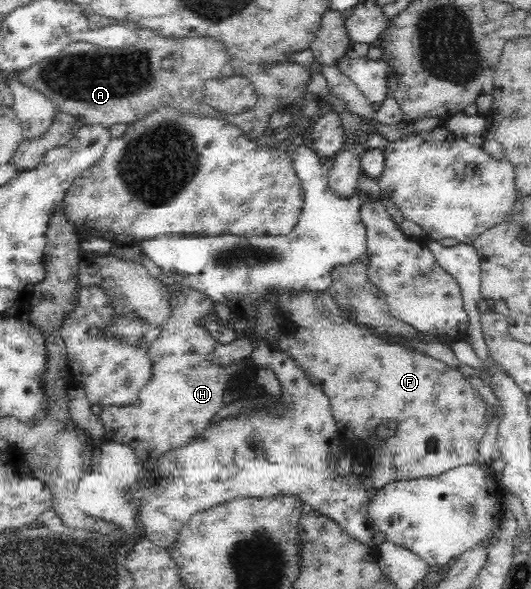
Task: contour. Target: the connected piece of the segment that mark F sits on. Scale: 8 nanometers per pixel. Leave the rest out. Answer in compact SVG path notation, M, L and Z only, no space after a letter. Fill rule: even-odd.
M328 291L320 294L302 293L286 294L284 296L270 294L269 298L266 298L264 302L257 303L257 306L254 307L254 317L251 319L249 319L247 313L244 311L237 308L229 309L235 315L236 319L247 321L247 329L254 332L255 340L266 341L267 343L270 343L270 345L274 345L275 347L280 348L283 352L286 352L286 354L297 363L297 366L309 376L310 382L325 392L326 397L328 397L328 400L331 403L332 416L334 416L337 425L341 428L339 438L341 439L343 446L350 447L352 454L358 462L363 463L364 469L360 477L363 479L366 488L373 487L376 490L381 490L386 484L394 483L394 481L439 476L442 475L442 472L450 471L455 467L478 463L478 445L480 445L482 436L486 431L488 405L484 402L483 397L478 391L472 387L468 378L464 377L464 374L458 369L448 367L445 363L442 363L429 355L421 354L414 349L390 344L380 337L376 337L374 334L370 333L370 329L364 326L359 326L352 320L348 320L344 317L342 308L334 302L334 298L328 294ZM390 419L394 419L397 423L394 437L386 438L385 440L378 438L376 435L376 428L380 424L388 422Z

